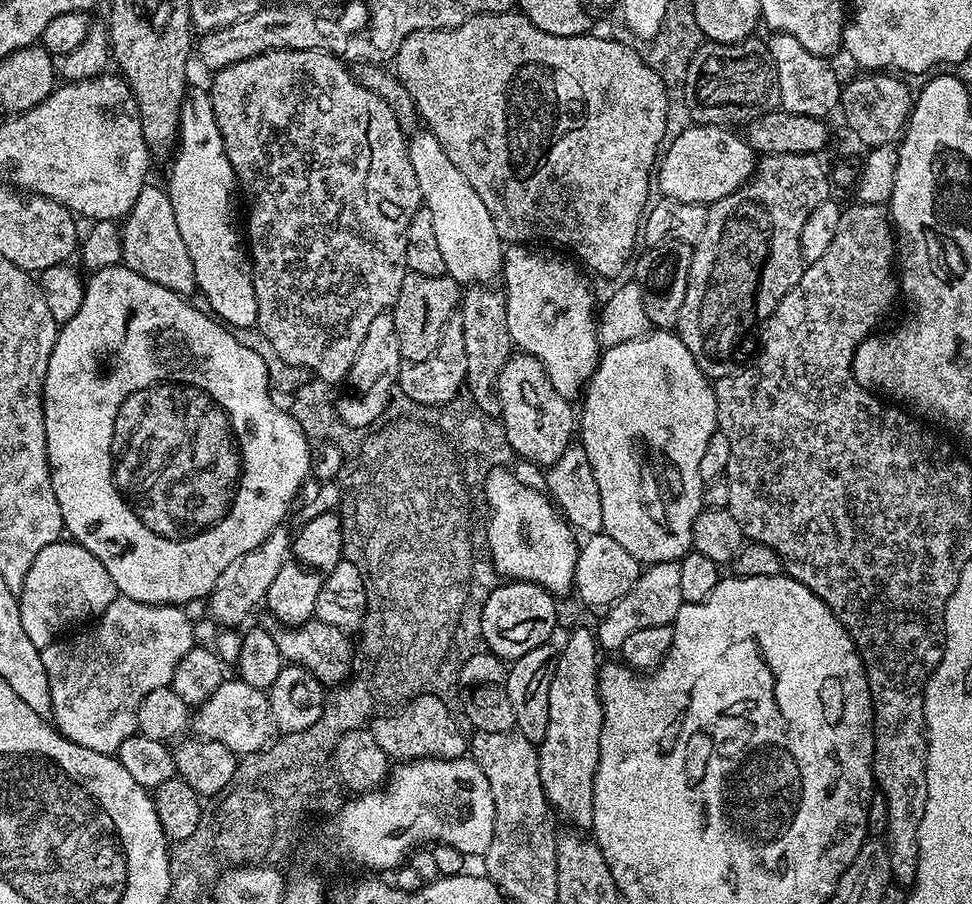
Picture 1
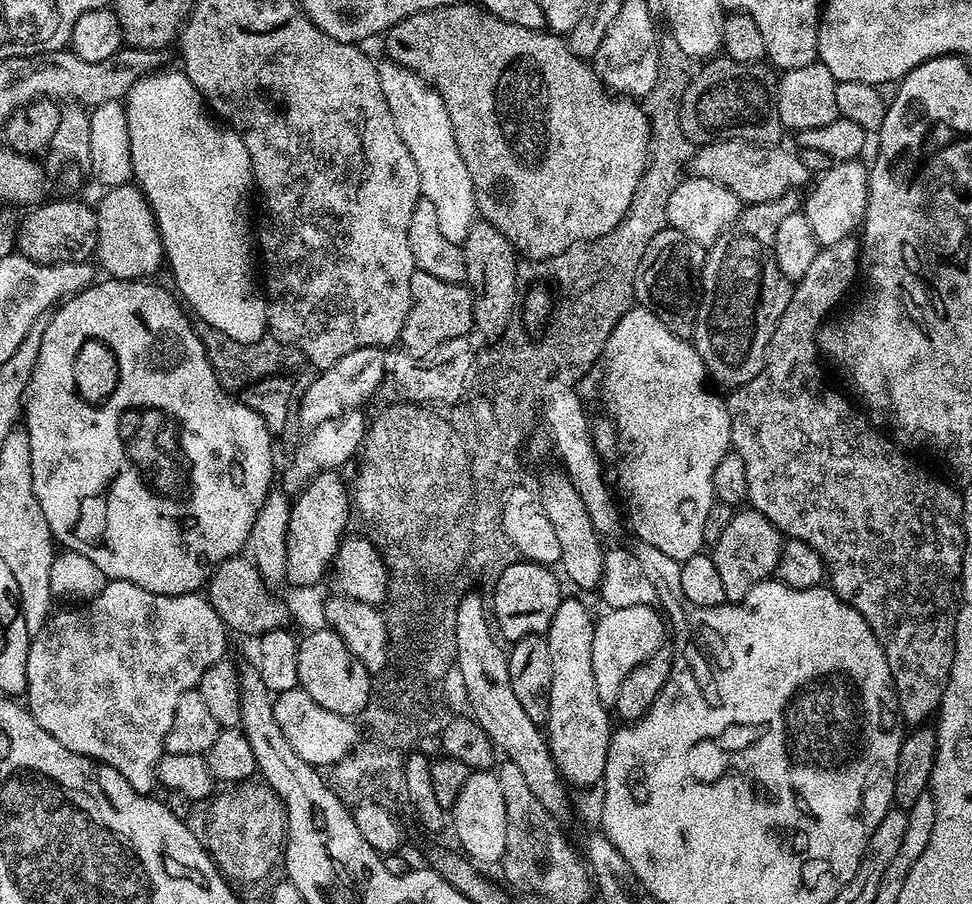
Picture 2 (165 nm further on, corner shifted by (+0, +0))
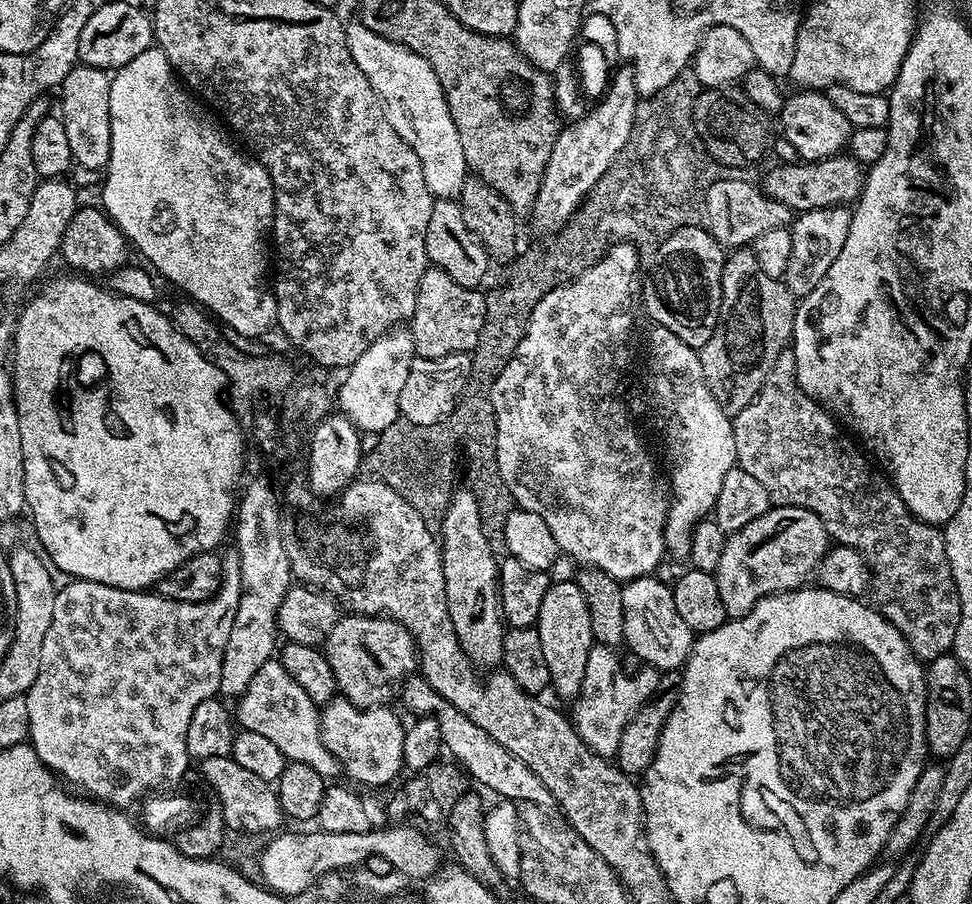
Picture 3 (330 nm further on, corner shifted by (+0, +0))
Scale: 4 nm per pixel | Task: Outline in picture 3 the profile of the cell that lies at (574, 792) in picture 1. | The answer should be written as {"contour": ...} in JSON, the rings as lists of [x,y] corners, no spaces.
{"contour":[[[575,579],[549,583],[534,626],[538,630],[538,638],[542,638],[542,655],[546,657],[546,667],[552,679],[551,691],[556,691],[567,702],[575,701],[582,690],[582,678],[586,678],[586,662],[594,643],[590,610],[586,610],[586,598],[582,598],[582,590]]]}

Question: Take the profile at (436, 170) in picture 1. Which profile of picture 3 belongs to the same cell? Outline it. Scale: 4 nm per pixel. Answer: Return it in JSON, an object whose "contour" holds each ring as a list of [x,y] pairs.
{"contour":[[[349,23],[344,33],[346,46],[350,46],[354,62],[358,62],[358,70],[366,74],[370,86],[374,86],[384,104],[390,126],[394,126],[410,150],[418,154],[418,162],[422,162],[422,178],[426,178],[426,186],[433,197],[456,200],[470,173],[466,154],[462,154],[458,126],[454,126],[454,118],[450,118],[450,106],[430,62],[414,54],[414,50],[406,45],[390,42],[390,38],[382,38],[382,34],[374,34],[374,30],[365,24]]]}

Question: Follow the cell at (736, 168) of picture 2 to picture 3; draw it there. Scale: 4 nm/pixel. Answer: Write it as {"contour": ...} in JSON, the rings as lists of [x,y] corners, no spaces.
{"contour":[[[851,154],[831,156],[825,160],[809,160],[799,164],[777,163],[775,167],[764,176],[764,193],[774,198],[774,202],[782,202],[796,214],[819,208],[851,205],[859,197],[866,175],[865,169]]]}

